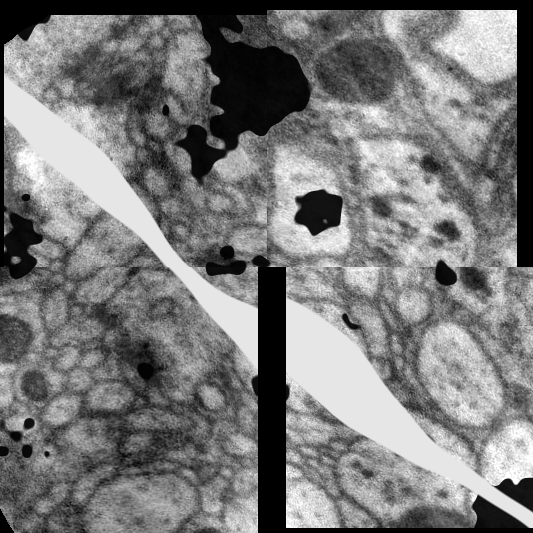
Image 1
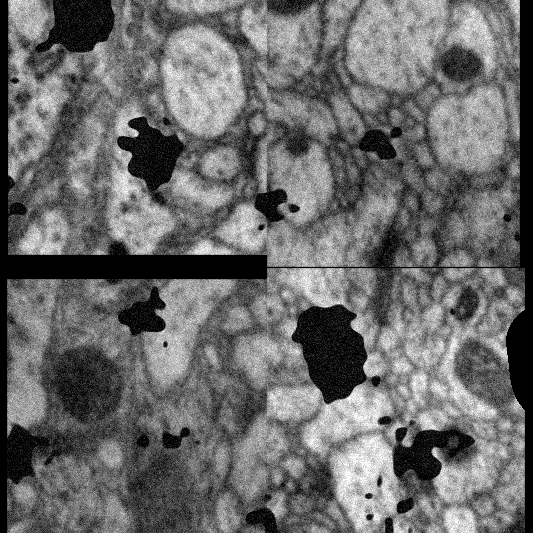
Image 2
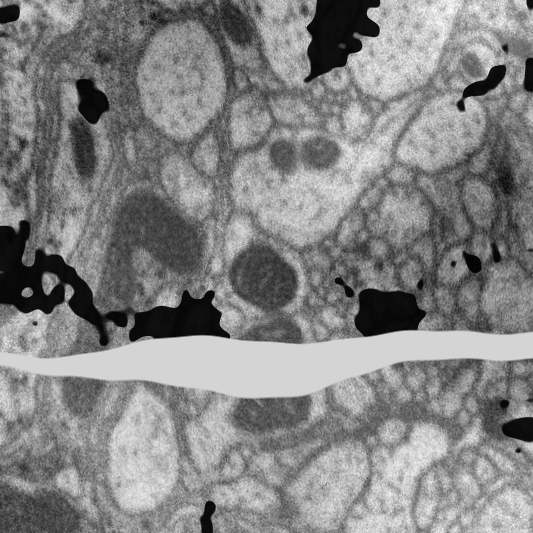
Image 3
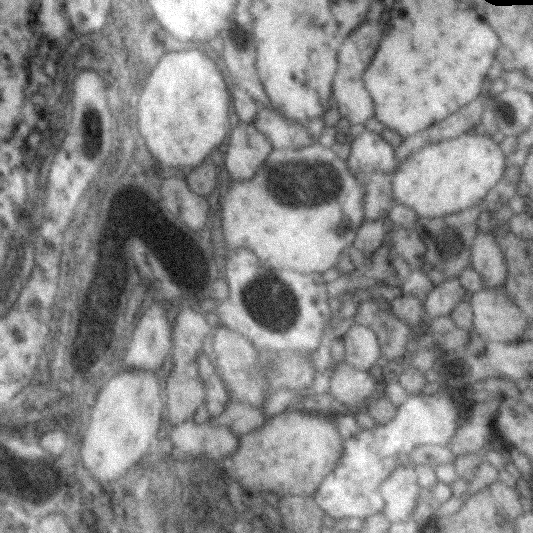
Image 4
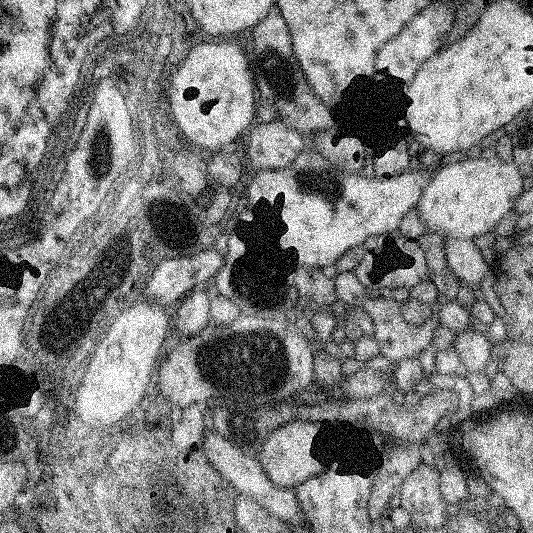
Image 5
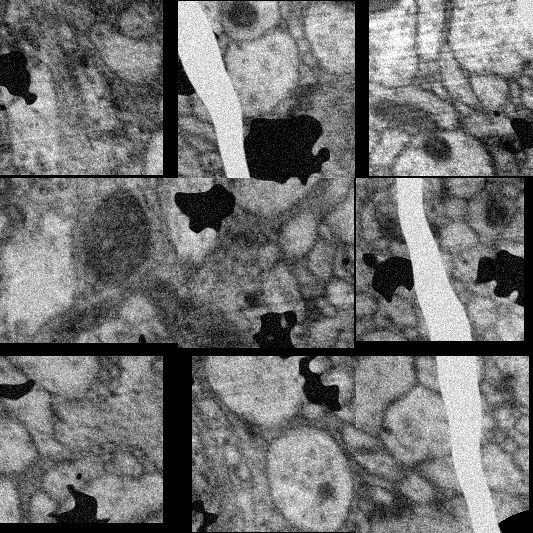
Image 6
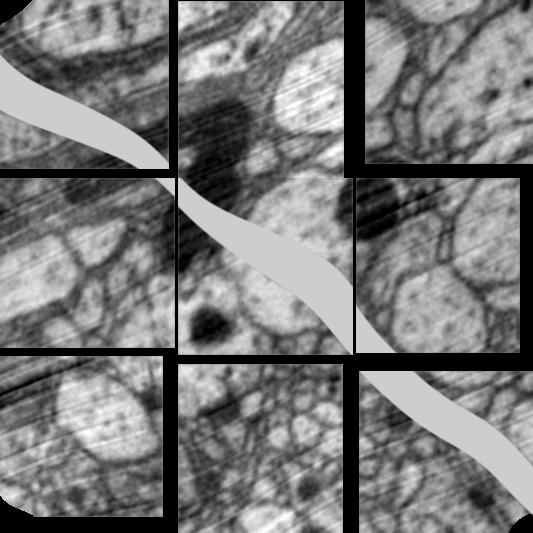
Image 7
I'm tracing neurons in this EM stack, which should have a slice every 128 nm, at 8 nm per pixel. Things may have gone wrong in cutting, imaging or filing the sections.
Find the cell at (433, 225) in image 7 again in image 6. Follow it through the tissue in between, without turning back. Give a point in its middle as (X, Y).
(490, 92)

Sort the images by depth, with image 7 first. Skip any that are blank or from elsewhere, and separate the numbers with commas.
7, 4, 3, 5, 6, 2, 1

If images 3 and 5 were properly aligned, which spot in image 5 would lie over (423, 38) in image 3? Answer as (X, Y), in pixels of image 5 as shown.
(499, 99)

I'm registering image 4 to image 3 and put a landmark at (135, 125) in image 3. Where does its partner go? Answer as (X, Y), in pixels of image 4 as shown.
(138, 138)

